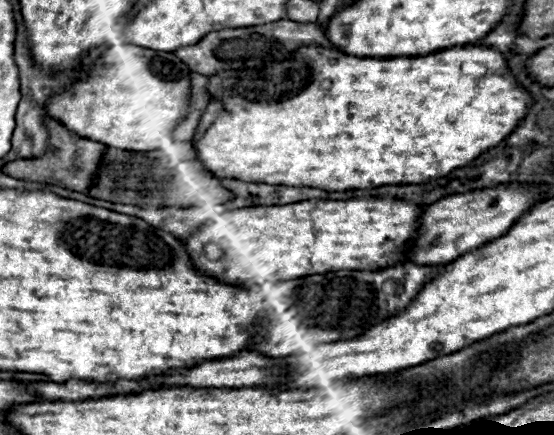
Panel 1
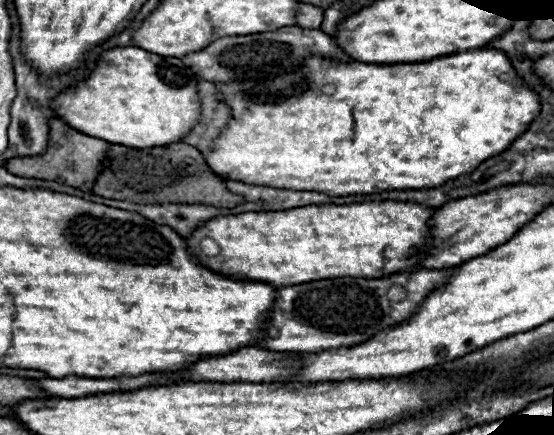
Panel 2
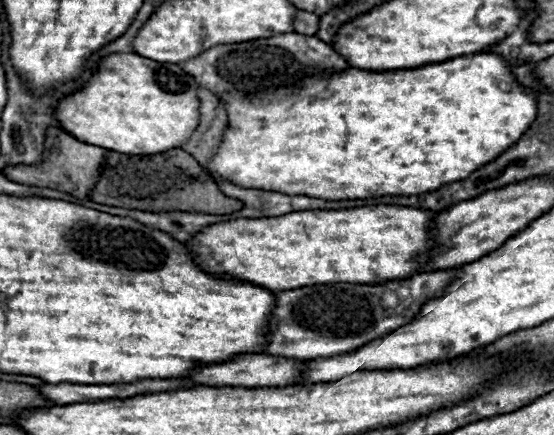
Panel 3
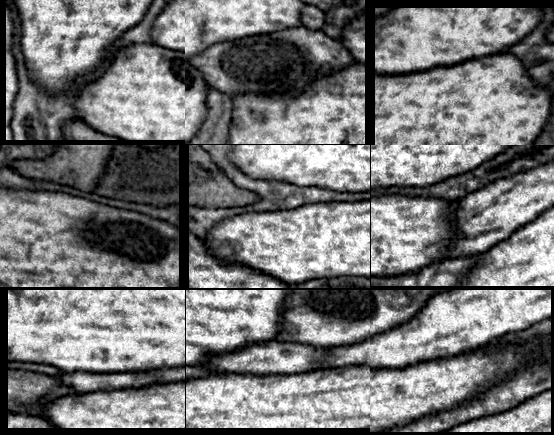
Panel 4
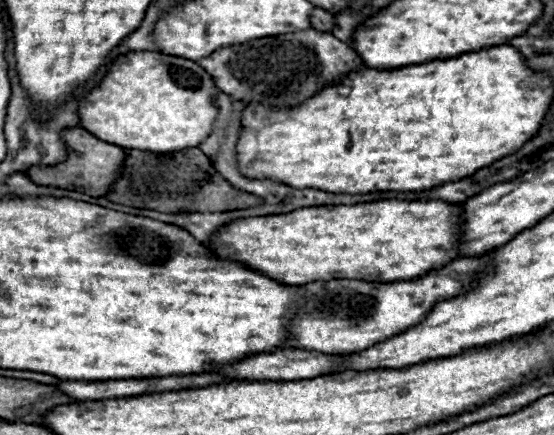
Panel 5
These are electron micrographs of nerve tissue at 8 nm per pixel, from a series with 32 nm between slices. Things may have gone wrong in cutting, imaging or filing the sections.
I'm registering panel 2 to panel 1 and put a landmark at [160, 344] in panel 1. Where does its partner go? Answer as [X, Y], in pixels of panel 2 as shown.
[157, 339]

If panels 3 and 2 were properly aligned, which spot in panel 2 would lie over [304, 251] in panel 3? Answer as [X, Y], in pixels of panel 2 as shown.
[311, 246]

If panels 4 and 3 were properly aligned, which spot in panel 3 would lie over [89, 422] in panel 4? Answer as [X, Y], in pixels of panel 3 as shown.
[75, 434]

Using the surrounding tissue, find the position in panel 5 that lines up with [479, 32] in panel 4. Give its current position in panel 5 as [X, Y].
[474, 25]

